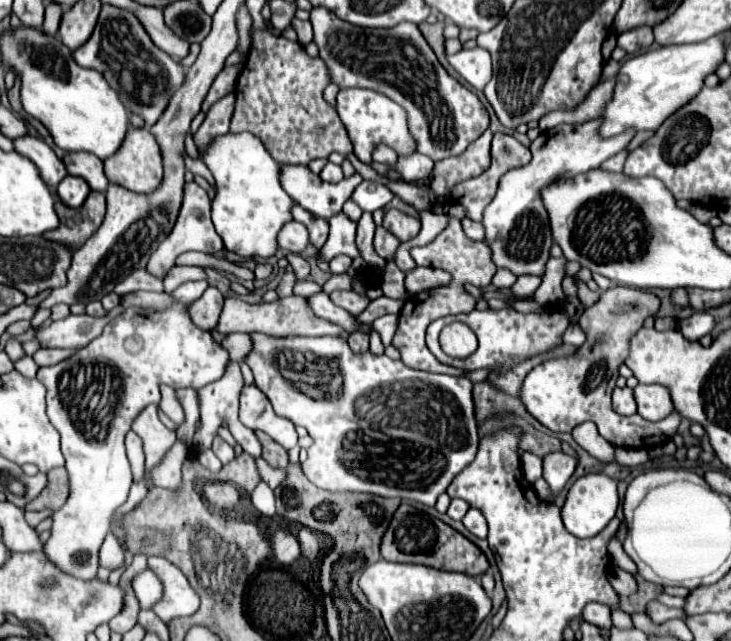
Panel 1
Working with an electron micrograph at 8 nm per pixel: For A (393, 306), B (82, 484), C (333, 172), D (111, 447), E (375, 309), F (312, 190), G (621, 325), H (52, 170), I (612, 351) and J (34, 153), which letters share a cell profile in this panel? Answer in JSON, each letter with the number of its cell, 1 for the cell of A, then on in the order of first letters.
{"A":1,"B":2,"C":3,"D":2,"E":1,"F":4,"G":5,"H":6,"I":5,"J":6}

